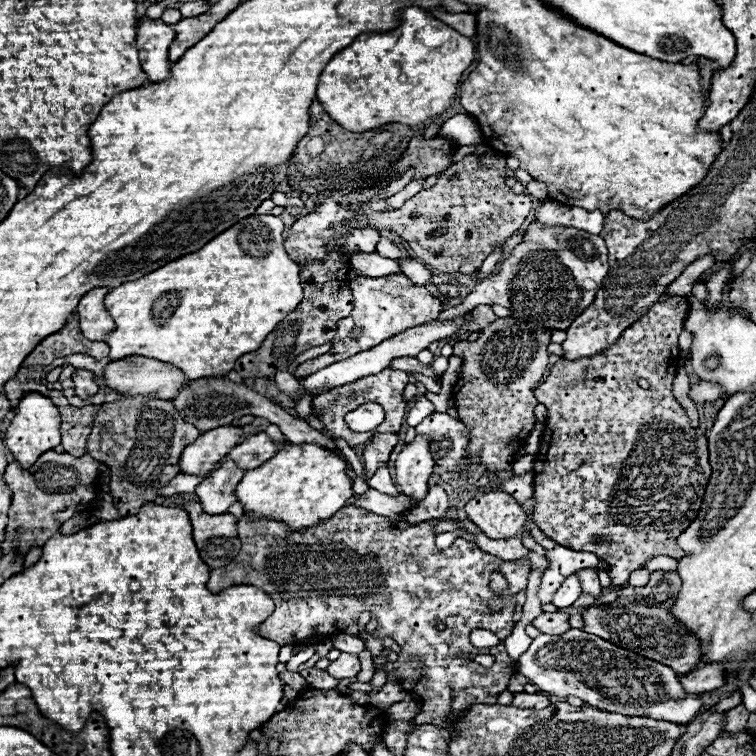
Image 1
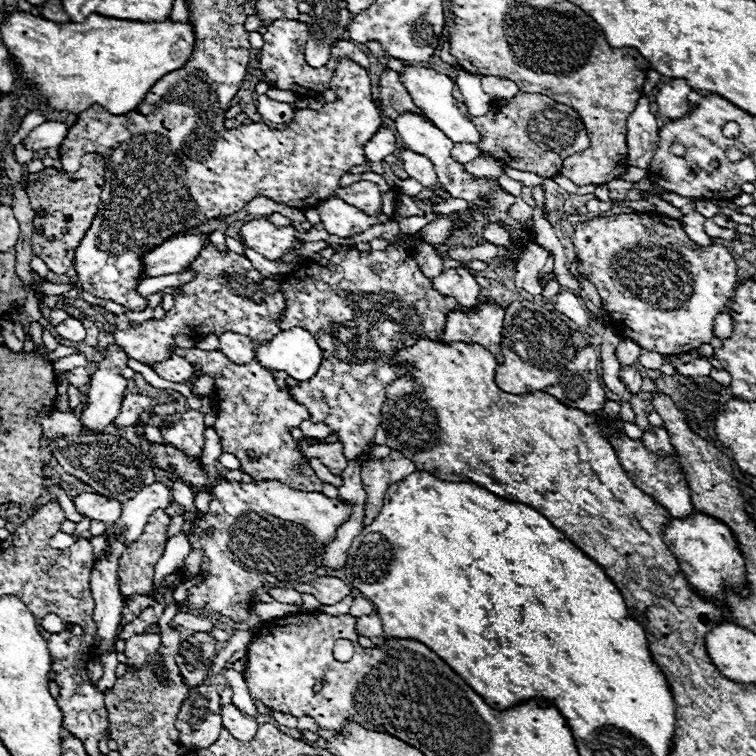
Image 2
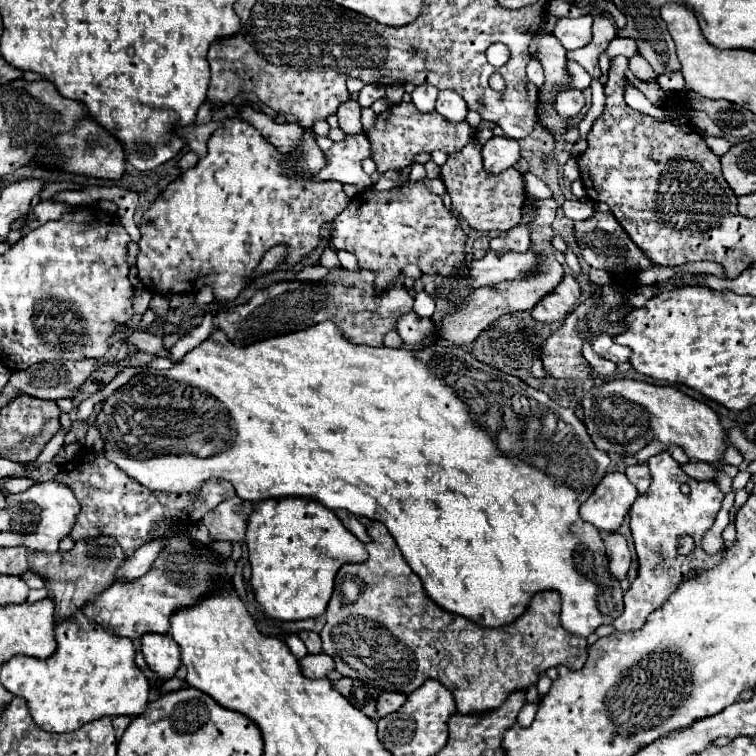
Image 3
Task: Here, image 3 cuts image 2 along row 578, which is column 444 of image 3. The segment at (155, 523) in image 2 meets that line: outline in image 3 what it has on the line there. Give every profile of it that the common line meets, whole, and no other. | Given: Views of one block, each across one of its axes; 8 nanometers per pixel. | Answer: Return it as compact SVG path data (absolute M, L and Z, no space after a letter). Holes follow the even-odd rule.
M400 102L390 106L386 112L378 114L376 124L370 132L366 132L372 146L372 160L376 162L376 170L382 174L386 170L396 170L410 166L414 156L420 152L442 150L446 154L460 152L468 142L474 140L474 130L466 122L452 124L446 118L438 116L438 112L418 112L412 102Z

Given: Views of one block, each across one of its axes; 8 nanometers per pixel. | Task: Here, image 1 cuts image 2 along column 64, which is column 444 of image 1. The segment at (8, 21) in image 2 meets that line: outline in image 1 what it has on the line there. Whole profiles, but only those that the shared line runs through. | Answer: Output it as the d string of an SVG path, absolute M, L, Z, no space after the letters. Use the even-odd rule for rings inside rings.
M412 6L402 10L402 22L392 32L360 34L348 48L340 50L320 74L316 98L320 100L328 116L350 132L374 130L390 122L416 126L428 118L442 114L454 104L458 82L466 68L474 62L474 56L476 46L470 38L458 34L454 28L436 20L432 14Z

